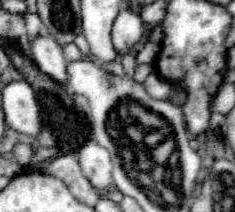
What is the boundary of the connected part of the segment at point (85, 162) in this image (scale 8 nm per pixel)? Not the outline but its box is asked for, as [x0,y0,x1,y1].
[79,142,111,190]

